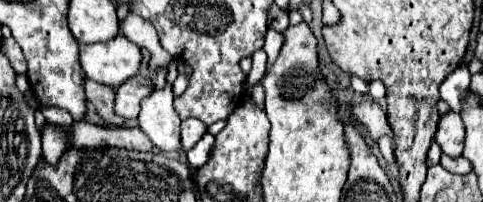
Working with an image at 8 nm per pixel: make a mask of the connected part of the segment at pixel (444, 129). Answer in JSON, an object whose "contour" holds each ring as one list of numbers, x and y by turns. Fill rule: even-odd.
{"contour":[[447,113,439,119,439,127,435,133,435,143,441,147,441,151,449,157,459,157,463,151,463,121,457,113]]}

